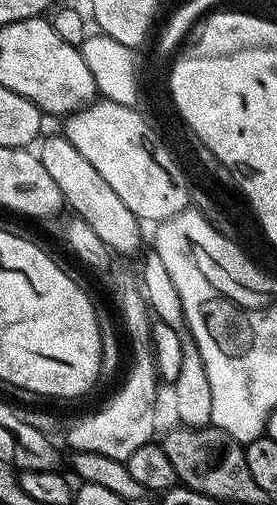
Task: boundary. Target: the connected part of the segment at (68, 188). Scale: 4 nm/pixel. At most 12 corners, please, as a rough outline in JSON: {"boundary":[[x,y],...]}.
{"boundary":[[63,134],[38,158],[71,214],[109,252],[134,254],[141,220]]}

